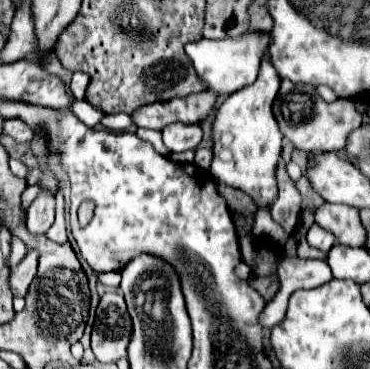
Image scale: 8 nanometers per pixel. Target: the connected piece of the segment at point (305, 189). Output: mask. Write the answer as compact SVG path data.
M301 176L301 178L297 180L297 188L299 188L301 196L303 196L303 206L307 206L307 202L309 202L311 206L315 206L315 208L323 204L323 200L313 192L313 188L311 188L311 184L309 184L309 180L307 180L305 176Z

